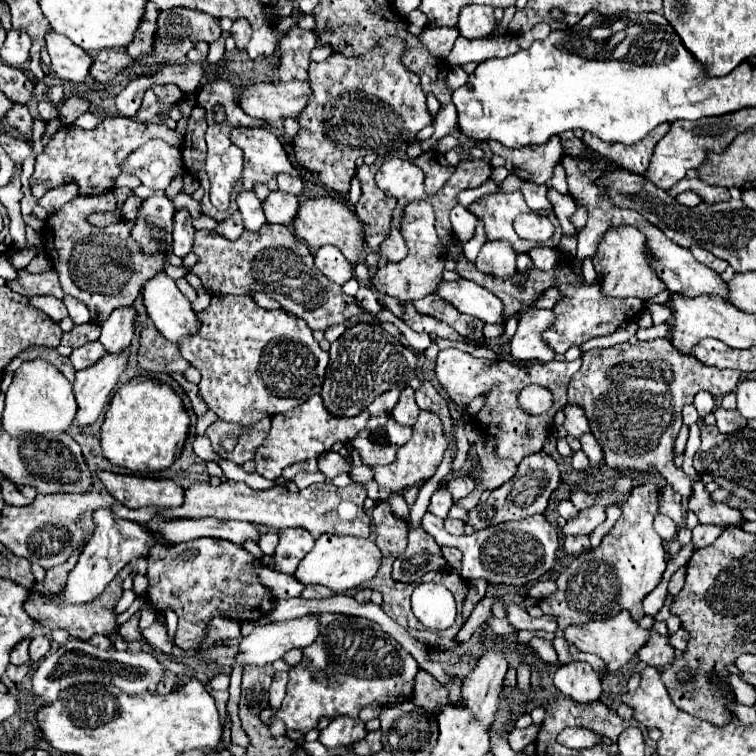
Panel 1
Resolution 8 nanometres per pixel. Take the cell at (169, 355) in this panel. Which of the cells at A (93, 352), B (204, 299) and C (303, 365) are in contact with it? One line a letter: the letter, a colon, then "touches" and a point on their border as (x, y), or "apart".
A: apart
B: apart
C: touches (183, 356)

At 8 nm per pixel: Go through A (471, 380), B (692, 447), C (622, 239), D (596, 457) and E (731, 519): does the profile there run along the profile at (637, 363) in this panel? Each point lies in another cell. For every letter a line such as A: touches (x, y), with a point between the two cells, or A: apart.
A: touches (571, 378)
B: touches (687, 475)
C: apart
D: touches (600, 446)
E: touches (690, 493)

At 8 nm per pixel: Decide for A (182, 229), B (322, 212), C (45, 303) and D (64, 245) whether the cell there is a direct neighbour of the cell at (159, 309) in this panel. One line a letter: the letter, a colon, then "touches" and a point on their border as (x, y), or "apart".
A: apart
B: apart
C: apart
D: touches (150, 279)

